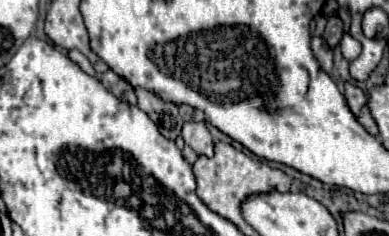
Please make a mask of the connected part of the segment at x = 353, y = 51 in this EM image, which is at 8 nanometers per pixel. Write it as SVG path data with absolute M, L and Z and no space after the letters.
M344 33L340 41L340 49L342 55L352 61L361 53L361 44L354 39L349 33Z

